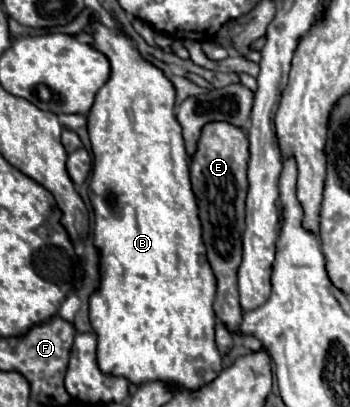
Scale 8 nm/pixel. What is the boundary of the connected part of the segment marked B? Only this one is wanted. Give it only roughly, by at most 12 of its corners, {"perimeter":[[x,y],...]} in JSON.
{"perimeter":[[115,22],[87,114],[97,362],[223,370],[175,86]]}

